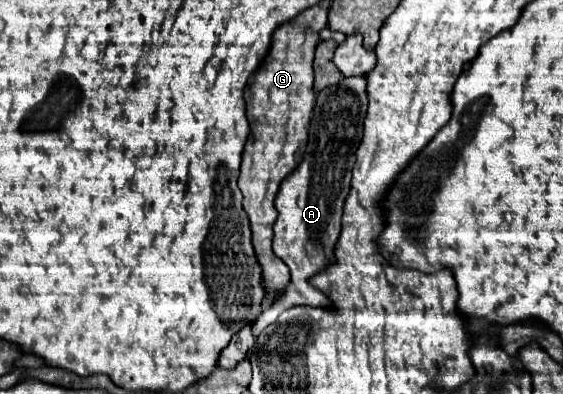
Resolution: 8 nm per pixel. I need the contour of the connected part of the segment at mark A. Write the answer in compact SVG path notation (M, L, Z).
M342 78L338 84L324 88L316 96L304 158L298 168L282 180L276 194L278 220L274 224L274 254L284 260L284 264L290 268L292 278L284 294L276 298L272 306L264 310L255 321L252 332L256 336L290 306L328 304L326 296L312 284L308 284L308 278L334 260L332 248L340 236L342 206L350 190L350 172L356 160L356 148L362 138L366 108L366 78Z

